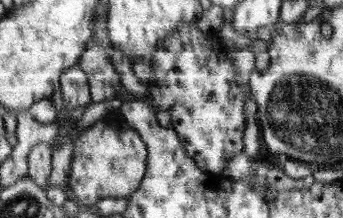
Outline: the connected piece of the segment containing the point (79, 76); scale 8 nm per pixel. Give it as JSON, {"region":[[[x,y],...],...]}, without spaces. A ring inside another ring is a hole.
{"region":[[[69,68],[63,74],[63,98],[67,102],[67,108],[73,110],[77,106],[91,106],[93,104],[93,92],[91,92],[91,82],[89,74],[83,68]]]}

